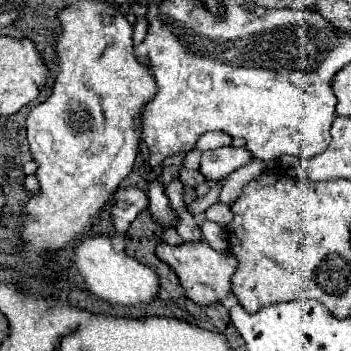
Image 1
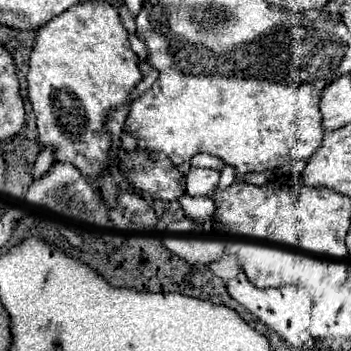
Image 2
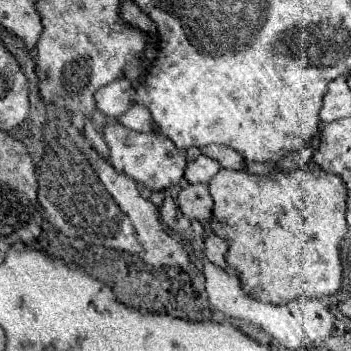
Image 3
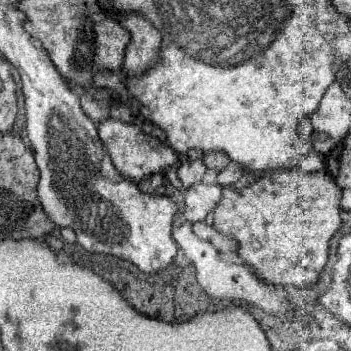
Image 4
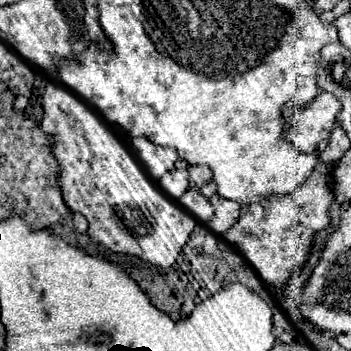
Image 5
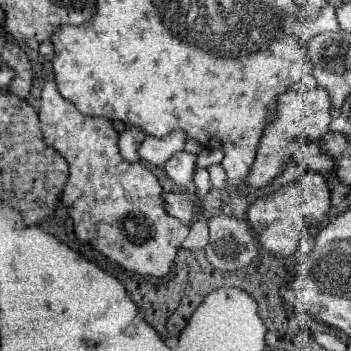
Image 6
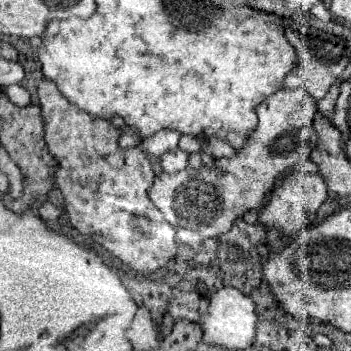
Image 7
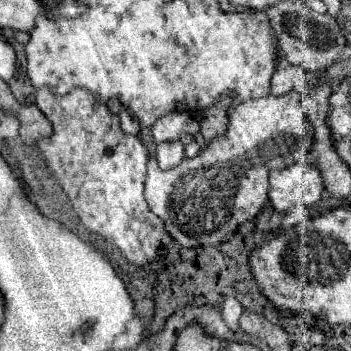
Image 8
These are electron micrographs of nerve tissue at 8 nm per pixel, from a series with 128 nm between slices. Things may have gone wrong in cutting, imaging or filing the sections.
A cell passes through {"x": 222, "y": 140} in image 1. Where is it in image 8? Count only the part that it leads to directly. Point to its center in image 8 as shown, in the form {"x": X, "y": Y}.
{"x": 214, "y": 123}

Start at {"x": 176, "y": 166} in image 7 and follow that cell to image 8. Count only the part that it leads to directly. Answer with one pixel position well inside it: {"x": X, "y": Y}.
{"x": 168, "y": 155}

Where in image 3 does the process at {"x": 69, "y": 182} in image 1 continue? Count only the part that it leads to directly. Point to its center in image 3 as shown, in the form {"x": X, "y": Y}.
{"x": 84, "y": 46}

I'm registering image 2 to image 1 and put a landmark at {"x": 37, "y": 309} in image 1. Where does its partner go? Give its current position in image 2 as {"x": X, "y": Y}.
{"x": 44, "y": 294}

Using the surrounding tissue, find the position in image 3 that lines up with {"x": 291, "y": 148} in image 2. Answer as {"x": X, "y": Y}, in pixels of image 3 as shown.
{"x": 298, "y": 137}

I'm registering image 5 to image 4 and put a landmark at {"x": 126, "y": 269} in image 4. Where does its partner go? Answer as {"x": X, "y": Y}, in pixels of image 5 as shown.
{"x": 136, "y": 258}

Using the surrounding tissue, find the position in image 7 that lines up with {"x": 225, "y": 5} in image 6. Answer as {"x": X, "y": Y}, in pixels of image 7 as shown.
{"x": 225, "y": 5}

